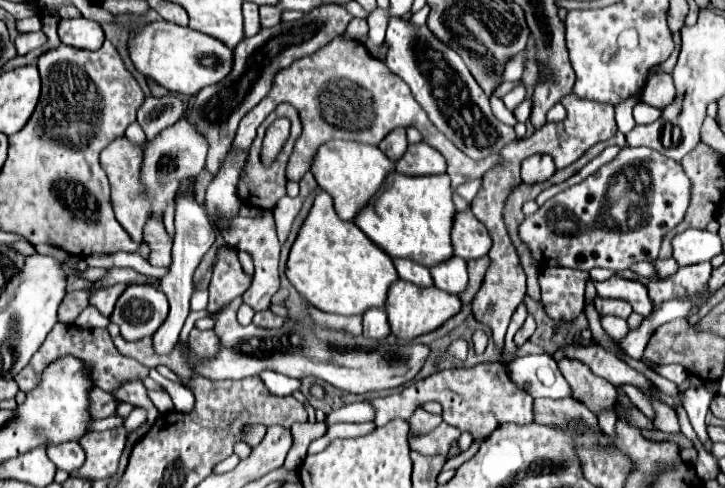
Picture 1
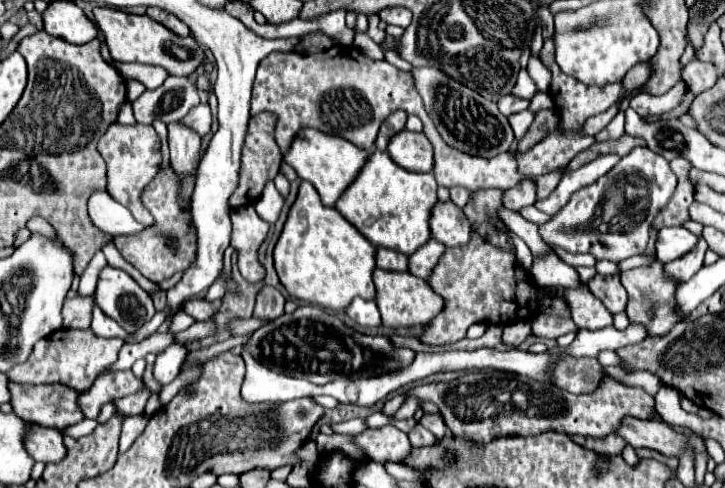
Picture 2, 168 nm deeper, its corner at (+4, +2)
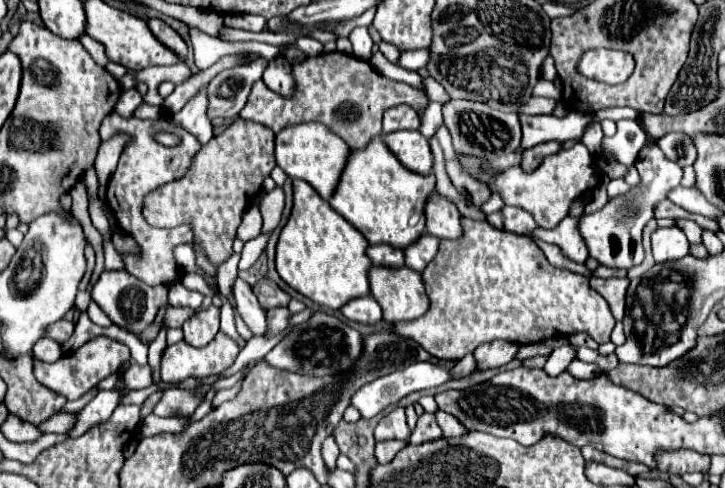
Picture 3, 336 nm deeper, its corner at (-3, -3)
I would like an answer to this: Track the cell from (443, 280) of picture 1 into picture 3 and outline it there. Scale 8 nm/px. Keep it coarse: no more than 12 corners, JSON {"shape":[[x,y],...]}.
{"shape":[[423,233],[403,249],[405,265],[423,271],[437,255],[439,239]]}

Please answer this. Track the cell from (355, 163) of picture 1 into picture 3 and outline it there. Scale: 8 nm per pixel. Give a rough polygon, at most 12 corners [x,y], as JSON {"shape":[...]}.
{"shape":[[321,123],[275,135],[275,163],[325,201],[349,145]]}

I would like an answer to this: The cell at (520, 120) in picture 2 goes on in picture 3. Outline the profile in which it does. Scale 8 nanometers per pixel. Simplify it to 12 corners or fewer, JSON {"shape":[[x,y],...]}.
{"shape":[[521,115],[521,147],[547,141],[581,141],[591,120],[567,117]]}

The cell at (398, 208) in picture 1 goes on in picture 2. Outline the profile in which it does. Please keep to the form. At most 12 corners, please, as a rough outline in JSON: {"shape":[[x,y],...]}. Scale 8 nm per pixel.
{"shape":[[388,152],[336,202],[376,248],[410,256],[432,236],[432,172]]}

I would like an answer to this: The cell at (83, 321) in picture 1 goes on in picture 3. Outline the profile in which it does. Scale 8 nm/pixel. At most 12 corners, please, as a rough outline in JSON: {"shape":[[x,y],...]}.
{"shape":[[89,303],[87,315],[95,325],[109,327],[111,319],[97,307]]}

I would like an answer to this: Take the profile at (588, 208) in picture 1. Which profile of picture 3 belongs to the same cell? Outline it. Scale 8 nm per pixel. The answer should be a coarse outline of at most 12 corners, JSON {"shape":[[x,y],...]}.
{"shape":[[657,145],[639,151],[641,185],[585,215],[589,255],[611,269],[643,261],[641,231],[683,171]]}

